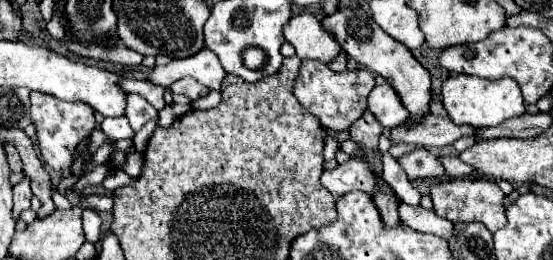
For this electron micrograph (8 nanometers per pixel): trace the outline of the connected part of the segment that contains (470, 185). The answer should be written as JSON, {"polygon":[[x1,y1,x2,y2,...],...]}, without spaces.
{"polygon":[[444,179,436,181,430,187,430,197,434,201,436,215,450,219,450,221,480,221,484,223,492,233,502,229,508,219,506,219,506,207,504,207,504,193,502,189,488,179]]}

